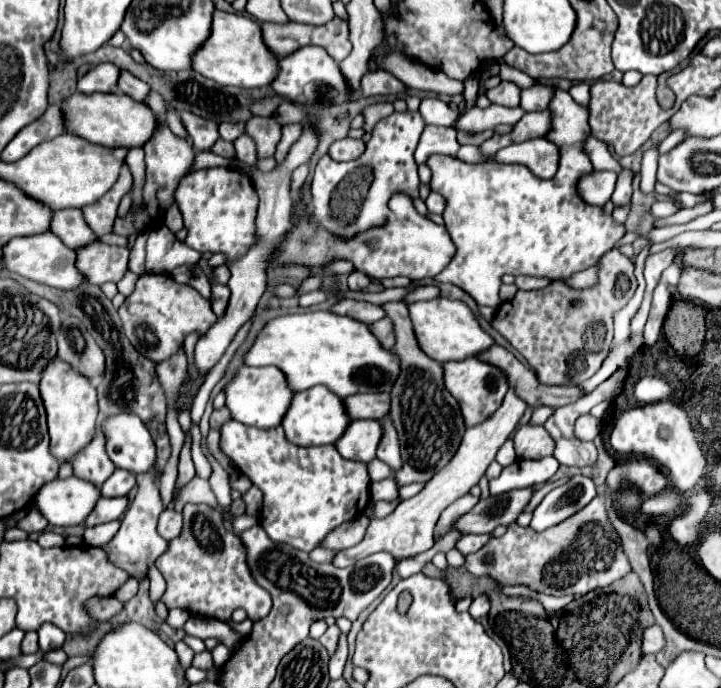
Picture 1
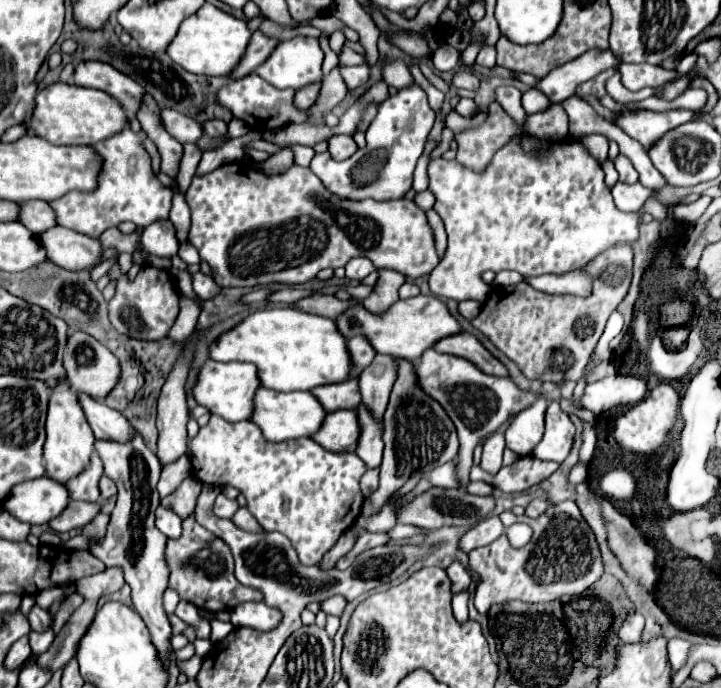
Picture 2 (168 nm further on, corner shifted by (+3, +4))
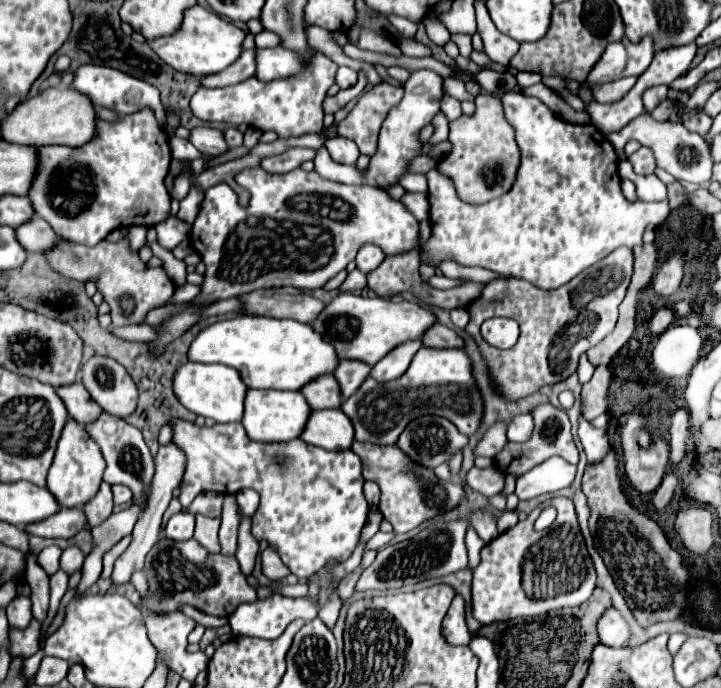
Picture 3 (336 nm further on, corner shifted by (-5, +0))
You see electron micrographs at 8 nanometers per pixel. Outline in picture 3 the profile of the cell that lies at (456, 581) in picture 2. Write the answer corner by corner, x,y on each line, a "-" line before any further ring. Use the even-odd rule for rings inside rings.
456,594
456,598
444,618
442,632
450,644
468,644
472,638
470,630
466,626
466,604
460,594

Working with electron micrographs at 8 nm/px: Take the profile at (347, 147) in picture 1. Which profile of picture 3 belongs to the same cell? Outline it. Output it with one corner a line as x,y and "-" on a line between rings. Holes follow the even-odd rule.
336,136
332,140
326,140
324,146
330,152
332,160
336,160
340,164
356,164
356,160
360,156
356,144
352,140
348,140
348,138
342,138
342,136

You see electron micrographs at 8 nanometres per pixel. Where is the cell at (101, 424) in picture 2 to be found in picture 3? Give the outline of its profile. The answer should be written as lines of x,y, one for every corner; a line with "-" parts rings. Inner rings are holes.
80,382
58,388
58,396
64,400
68,414
84,426
92,424
96,416
102,414
102,408
88,396
88,390

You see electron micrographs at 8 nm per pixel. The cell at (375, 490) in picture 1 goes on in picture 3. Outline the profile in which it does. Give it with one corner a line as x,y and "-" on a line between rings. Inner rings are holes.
366,482
366,484
364,484
364,496
366,496
370,508
376,508
378,502
380,502
380,488
378,488
378,484

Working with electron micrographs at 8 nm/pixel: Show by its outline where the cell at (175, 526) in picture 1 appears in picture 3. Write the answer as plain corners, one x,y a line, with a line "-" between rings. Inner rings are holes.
178,512
166,524
166,538
170,540
188,540
194,534
194,514

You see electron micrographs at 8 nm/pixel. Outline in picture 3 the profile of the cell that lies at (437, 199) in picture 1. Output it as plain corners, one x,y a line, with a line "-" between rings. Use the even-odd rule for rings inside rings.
404,194
404,198
400,200
418,220
428,220
428,212
430,212
430,204
428,204
428,196
426,194

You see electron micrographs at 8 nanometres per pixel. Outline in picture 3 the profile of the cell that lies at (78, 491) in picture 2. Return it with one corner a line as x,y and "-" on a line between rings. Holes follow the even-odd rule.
102,482
98,494
90,502
86,502
82,506
82,510
84,510
90,526
96,526
102,520
106,520
112,514
112,490
110,490
110,484

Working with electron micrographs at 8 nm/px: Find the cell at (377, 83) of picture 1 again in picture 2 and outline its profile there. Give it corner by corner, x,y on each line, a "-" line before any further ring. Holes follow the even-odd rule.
340,64
340,76
344,76
346,86
350,90
362,86
368,80
368,74
370,74
370,70
368,70
366,64
362,64
362,66
344,66
344,64

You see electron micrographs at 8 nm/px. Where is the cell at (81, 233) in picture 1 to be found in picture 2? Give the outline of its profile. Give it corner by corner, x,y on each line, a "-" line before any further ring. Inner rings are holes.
28,200
28,204
18,204
18,222
24,224
34,234
40,234
52,226
56,226
56,218
48,202
44,200

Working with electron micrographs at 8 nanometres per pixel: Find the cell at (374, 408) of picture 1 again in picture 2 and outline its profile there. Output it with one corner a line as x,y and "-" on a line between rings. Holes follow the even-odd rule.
346,380
344,384
326,384
324,388
312,388
312,394
320,404
324,404
326,412
334,412
340,408
356,408
362,402
356,380

